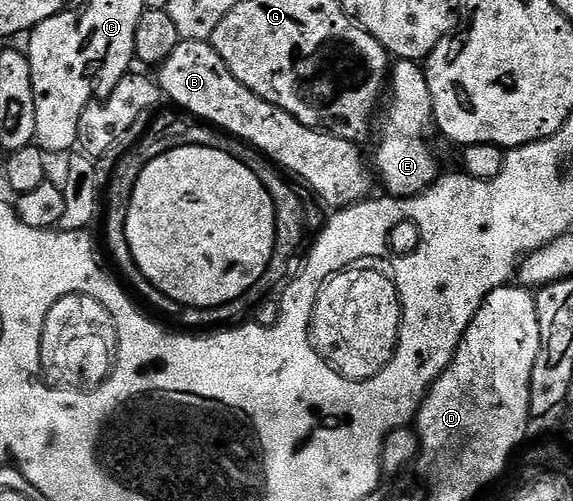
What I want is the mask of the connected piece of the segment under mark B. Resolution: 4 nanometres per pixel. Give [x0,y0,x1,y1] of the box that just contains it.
[156,39,372,209]

